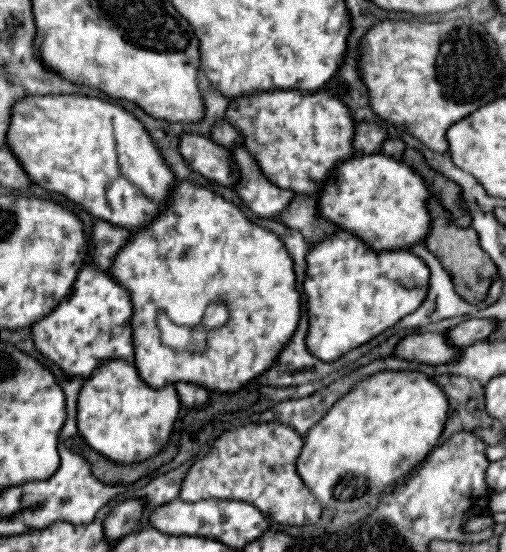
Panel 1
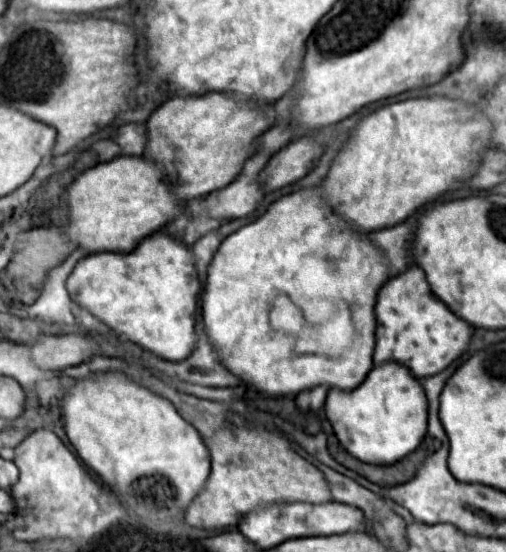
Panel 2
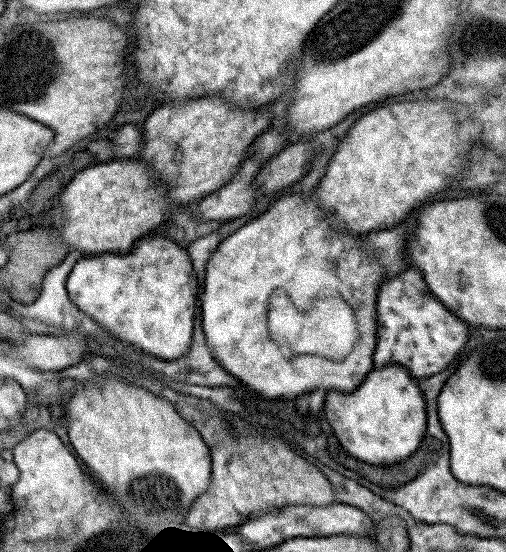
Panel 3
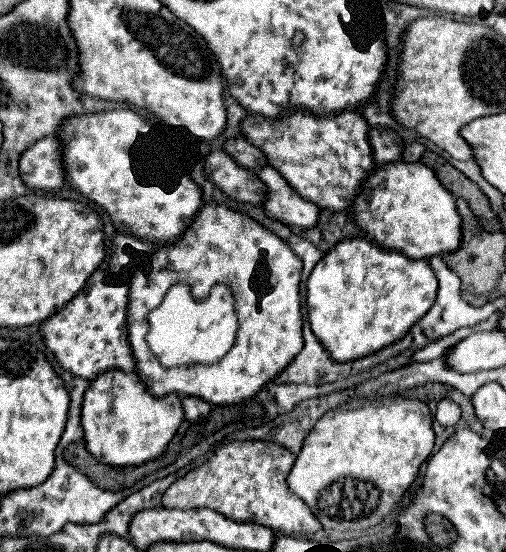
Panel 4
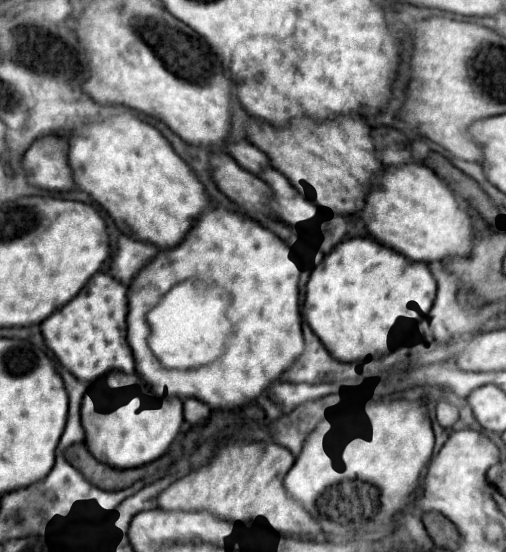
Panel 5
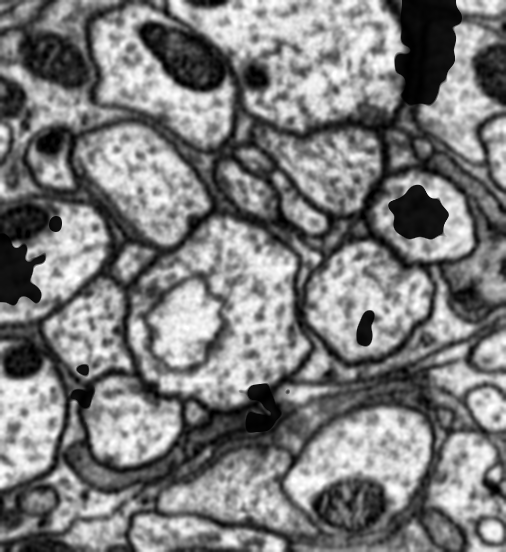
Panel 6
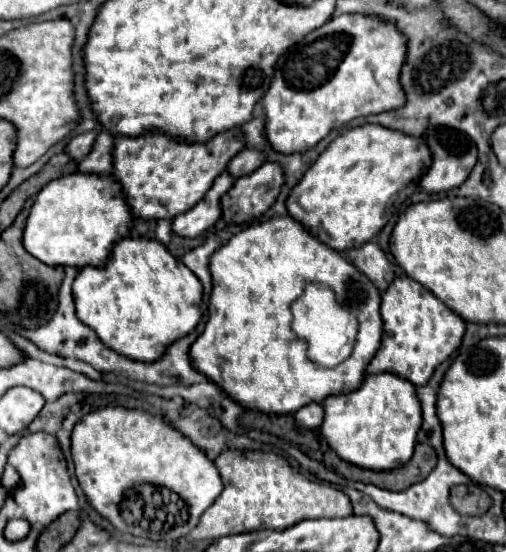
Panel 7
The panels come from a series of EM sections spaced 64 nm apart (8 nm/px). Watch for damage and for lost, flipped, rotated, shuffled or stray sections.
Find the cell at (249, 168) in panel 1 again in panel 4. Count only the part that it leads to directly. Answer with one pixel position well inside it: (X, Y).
(284, 205)

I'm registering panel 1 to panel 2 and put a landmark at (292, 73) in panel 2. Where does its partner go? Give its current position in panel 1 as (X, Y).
(213, 73)

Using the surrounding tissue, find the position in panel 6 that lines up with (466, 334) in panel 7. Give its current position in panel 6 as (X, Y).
(39, 334)

